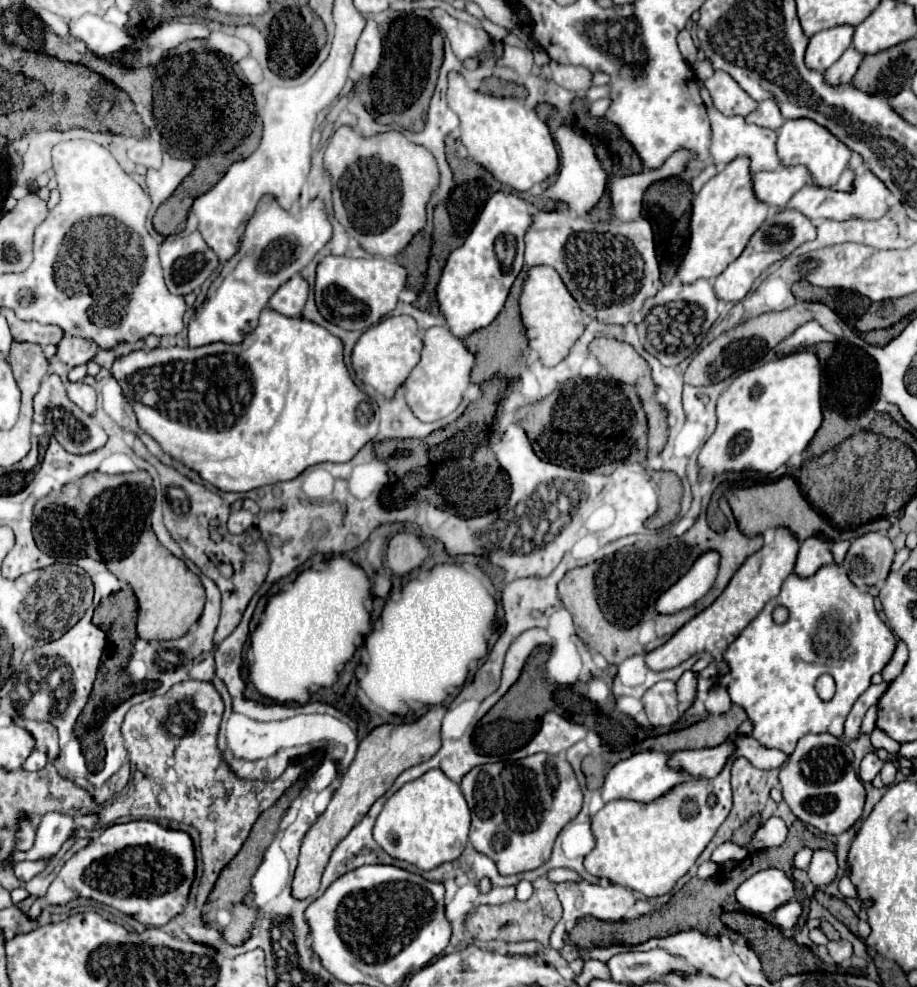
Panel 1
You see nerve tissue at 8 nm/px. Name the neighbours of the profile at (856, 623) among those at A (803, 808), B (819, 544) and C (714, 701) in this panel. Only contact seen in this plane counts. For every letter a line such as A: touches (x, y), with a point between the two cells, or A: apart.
A: touches (814, 734)
B: touches (812, 573)
C: touches (726, 692)

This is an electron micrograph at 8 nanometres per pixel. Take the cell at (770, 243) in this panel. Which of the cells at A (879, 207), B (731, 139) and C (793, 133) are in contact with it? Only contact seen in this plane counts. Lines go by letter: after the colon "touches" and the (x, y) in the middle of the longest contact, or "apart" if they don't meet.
A: touches (801, 213)
B: apart
C: apart

